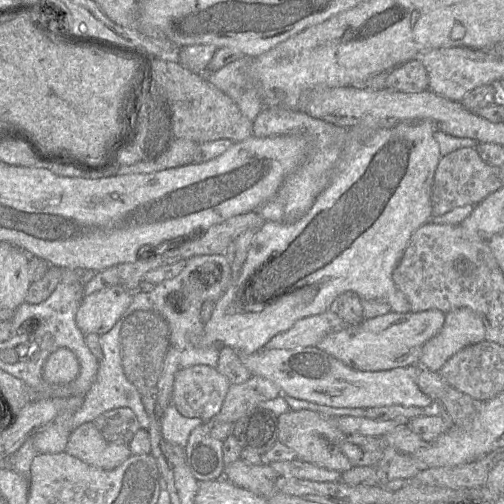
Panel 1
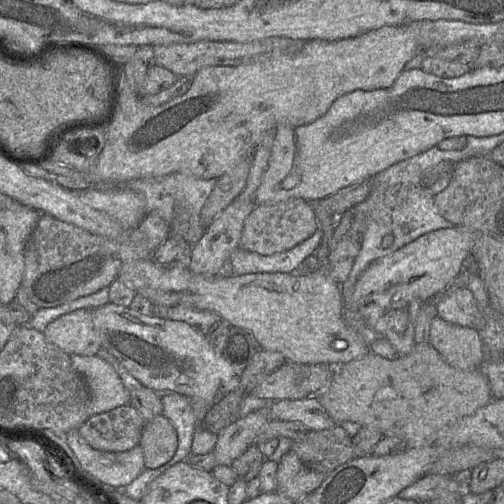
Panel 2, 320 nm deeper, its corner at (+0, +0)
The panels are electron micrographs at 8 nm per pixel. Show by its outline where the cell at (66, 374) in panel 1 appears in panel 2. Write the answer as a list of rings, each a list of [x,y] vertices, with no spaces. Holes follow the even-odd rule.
[[[70,355],[90,394],[90,416],[130,405],[130,394],[112,365],[98,355]]]

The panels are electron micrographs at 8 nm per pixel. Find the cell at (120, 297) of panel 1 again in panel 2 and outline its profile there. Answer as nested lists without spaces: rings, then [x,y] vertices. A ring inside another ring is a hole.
[[[78,309],[51,322],[43,334],[69,355],[97,355],[100,339],[92,320],[92,310]]]

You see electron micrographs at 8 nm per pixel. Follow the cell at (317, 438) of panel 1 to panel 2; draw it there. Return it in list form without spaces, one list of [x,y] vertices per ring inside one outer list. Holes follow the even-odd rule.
[[[290,449],[279,463],[275,491],[297,503],[316,490],[326,476],[323,473],[309,469]]]

